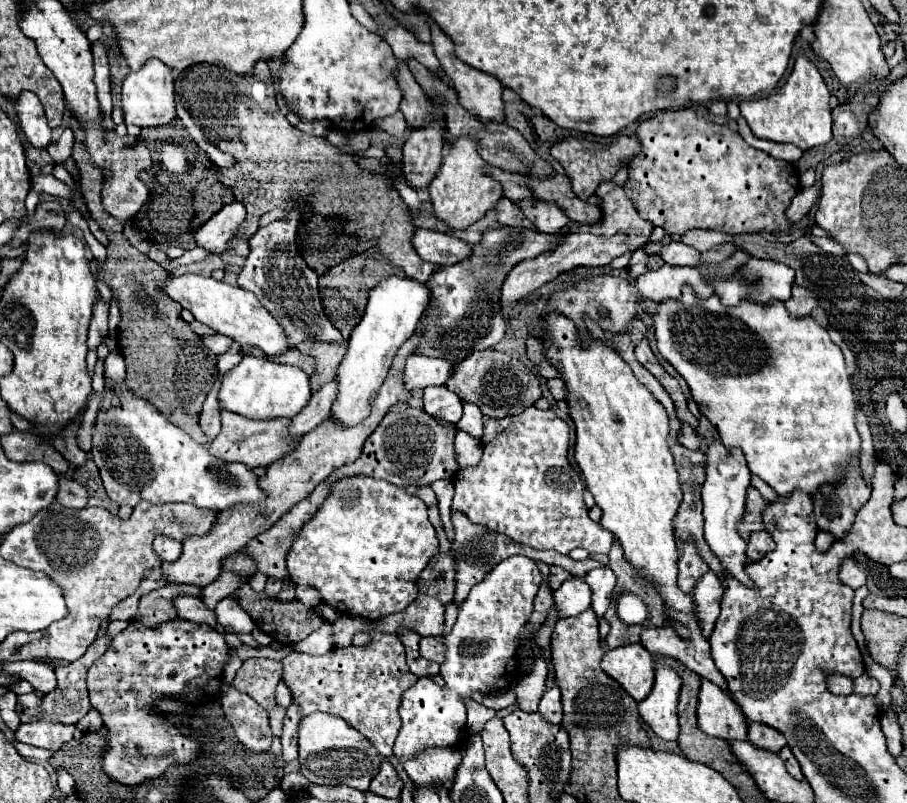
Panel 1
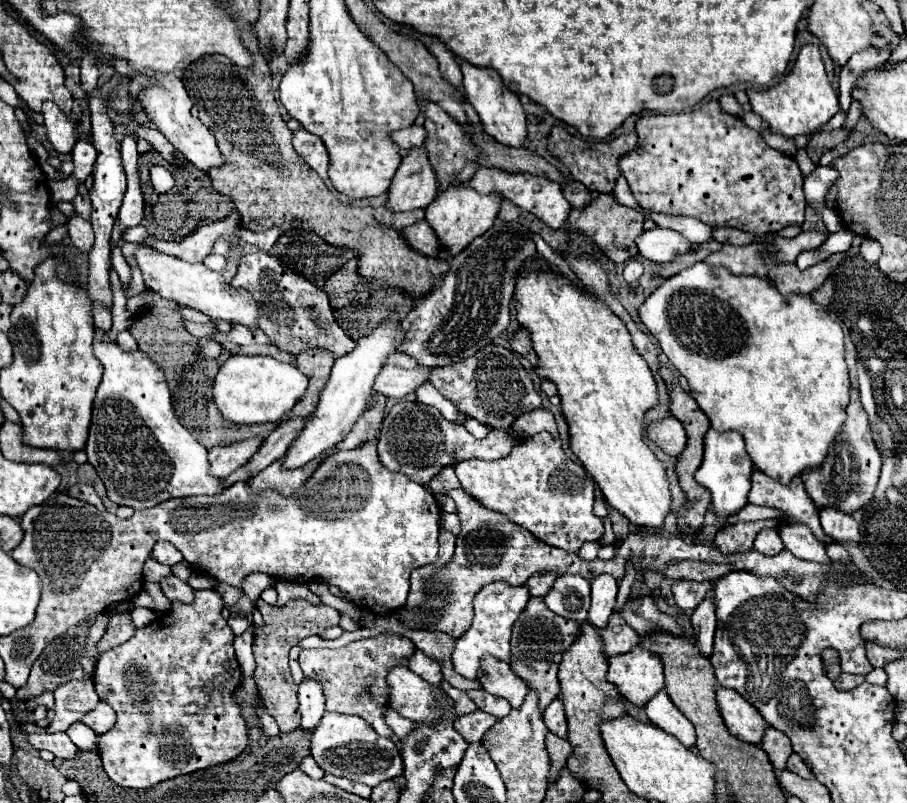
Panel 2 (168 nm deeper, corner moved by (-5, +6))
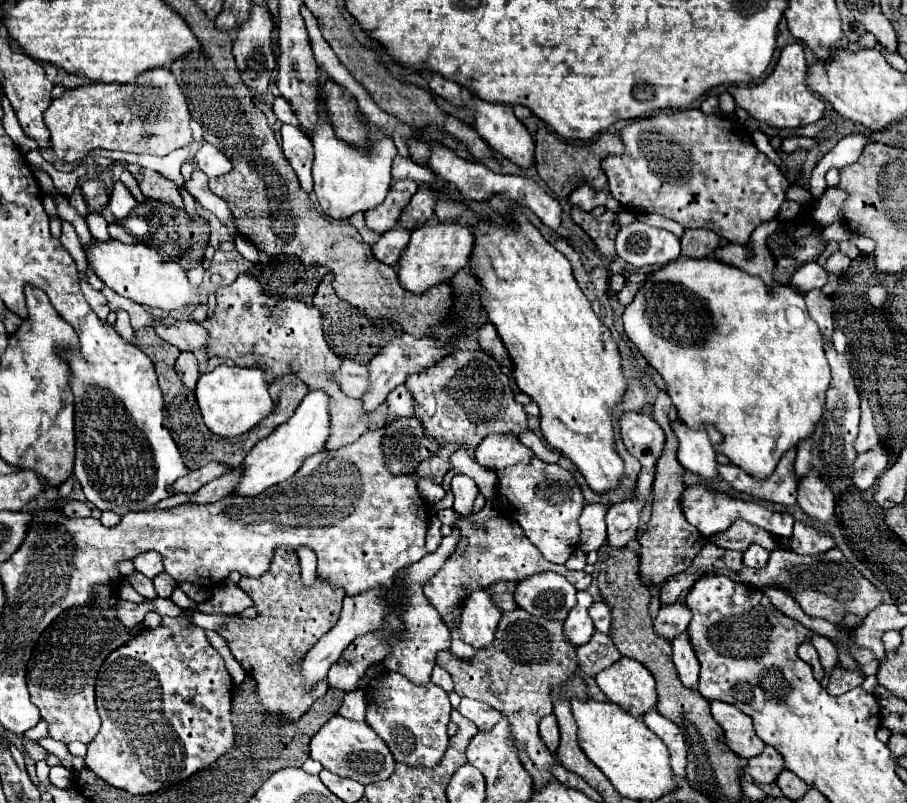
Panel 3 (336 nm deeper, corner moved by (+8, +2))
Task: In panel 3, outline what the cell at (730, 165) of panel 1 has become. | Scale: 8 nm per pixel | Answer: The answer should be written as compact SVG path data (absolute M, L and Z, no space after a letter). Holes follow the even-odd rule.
M691 108L691 110L679 112L679 114L659 114L659 116L641 118L641 120L635 120L631 124L627 124L621 130L621 140L625 144L625 152L621 156L607 156L603 160L603 170L605 170L607 178L609 178L609 190L611 190L613 198L629 212L635 212L635 214L657 212L657 214L663 214L663 216L679 222L683 228L707 228L707 230L713 230L715 234L719 234L721 238L725 238L727 242L743 244L745 246L749 242L749 238L751 238L751 232L759 224L775 218L779 214L781 204L785 202L785 190L789 188L787 178L781 174L781 170L763 152L757 150L757 146L753 144L751 132L743 124L731 122L729 118L721 118L721 116L715 116L715 114L703 114L699 108Z

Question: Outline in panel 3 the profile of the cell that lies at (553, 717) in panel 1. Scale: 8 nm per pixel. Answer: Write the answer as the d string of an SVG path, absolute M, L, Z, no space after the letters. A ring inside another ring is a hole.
M553 714L551 716L545 716L541 720L541 724L539 724L539 736L541 736L543 744L547 746L547 750L555 756L561 736L559 736L559 726L557 726L557 720L555 720Z

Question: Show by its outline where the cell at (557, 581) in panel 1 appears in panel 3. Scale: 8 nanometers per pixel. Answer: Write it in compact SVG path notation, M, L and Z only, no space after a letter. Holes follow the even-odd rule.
M505 582L505 584L493 584L489 586L489 592L497 604L497 608L501 608L503 612L515 610L515 600L513 600L513 592L515 592L515 584L513 582Z

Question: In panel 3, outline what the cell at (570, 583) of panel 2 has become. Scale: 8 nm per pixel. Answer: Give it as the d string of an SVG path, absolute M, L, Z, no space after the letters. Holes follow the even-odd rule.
M539 572L515 586L517 608L531 616L563 622L569 610L577 604L575 586L555 572Z

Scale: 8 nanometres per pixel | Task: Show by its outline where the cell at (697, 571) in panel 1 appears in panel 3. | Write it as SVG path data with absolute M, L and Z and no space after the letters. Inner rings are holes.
M677 602L673 606L663 606L653 620L653 628L657 636L663 636L665 640L675 640L679 634L683 634L689 626L691 610L687 610L685 604Z

